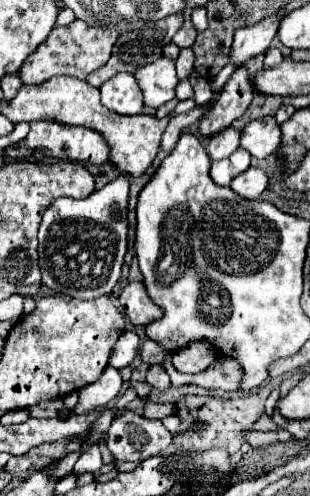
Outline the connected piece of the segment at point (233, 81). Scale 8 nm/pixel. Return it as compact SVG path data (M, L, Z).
M242 65L232 73L232 77L228 79L220 97L216 97L216 101L212 103L210 113L202 117L200 133L214 135L214 133L230 127L234 119L244 115L252 97L254 97L254 87L250 81L250 73L248 73L248 67Z

